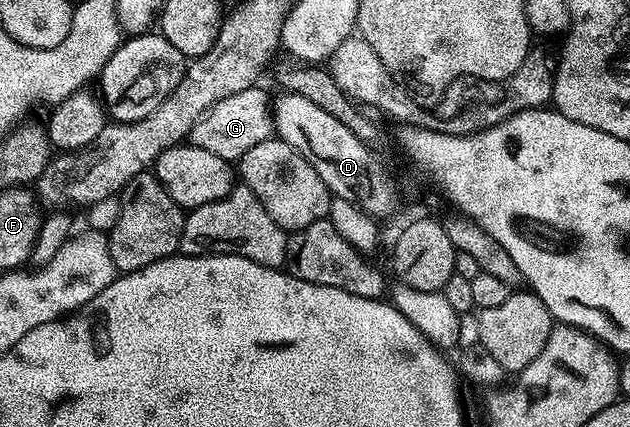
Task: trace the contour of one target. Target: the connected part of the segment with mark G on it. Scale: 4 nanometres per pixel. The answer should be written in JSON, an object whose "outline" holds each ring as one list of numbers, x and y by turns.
{"outline":[[262,87,245,89,236,95,228,95,228,99,220,99,207,113,195,123,190,132,189,144,204,147,204,151,212,151,212,155,220,155,220,159,236,163,256,143,271,140,274,128,274,111,272,97]]}

